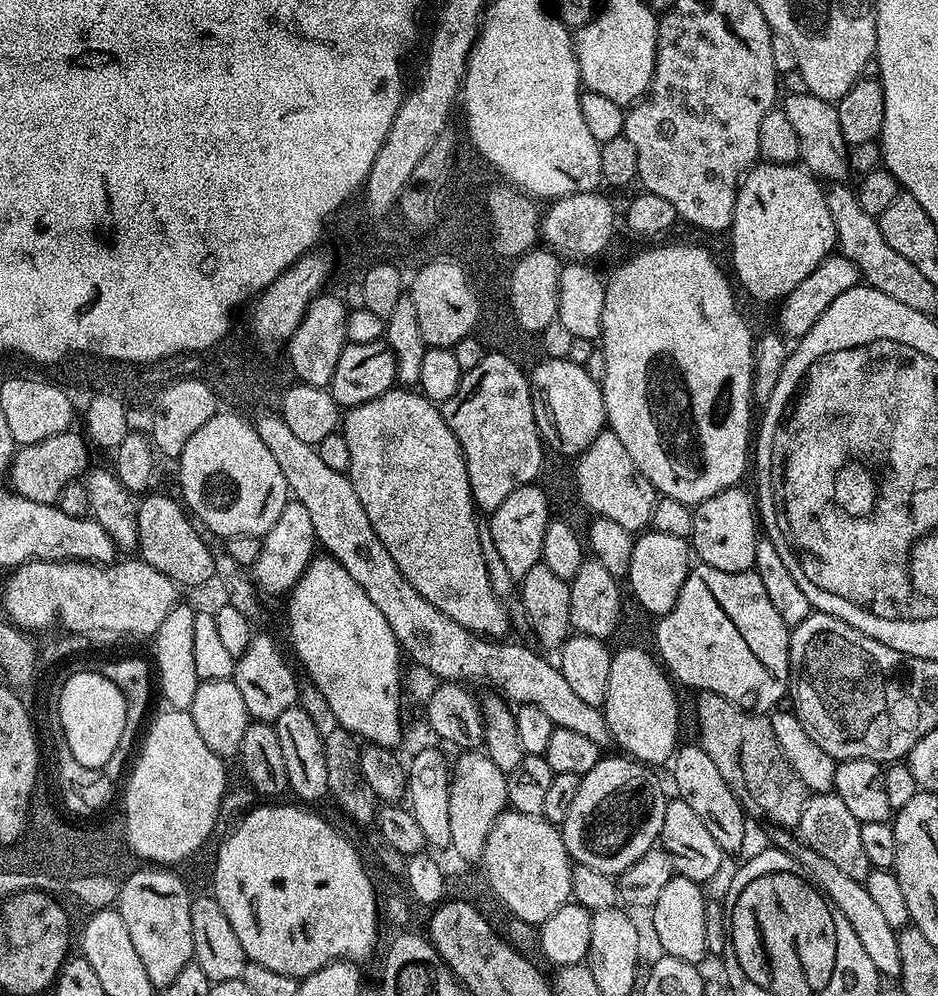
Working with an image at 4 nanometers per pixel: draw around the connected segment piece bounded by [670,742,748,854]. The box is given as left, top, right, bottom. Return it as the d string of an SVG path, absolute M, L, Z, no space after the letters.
M681 743L670 761L671 768L672 784L676 787L675 795L684 800L686 806L690 806L694 814L698 814L698 818L702 818L706 830L713 836L714 842L718 842L723 852L732 854L738 851L748 836L748 824L744 821L746 809L726 782L726 778L722 778L718 766L714 766L714 758L710 758L710 754L706 754L706 750L699 743Z

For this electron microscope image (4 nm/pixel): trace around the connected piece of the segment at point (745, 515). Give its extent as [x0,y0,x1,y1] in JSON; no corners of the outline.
[690,487,758,572]

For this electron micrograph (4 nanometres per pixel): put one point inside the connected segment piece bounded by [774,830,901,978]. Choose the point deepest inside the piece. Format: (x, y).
(854, 900)

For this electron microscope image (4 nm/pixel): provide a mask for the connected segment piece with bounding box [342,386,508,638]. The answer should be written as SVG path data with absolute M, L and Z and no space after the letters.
M393 386L386 394L382 394L378 398L370 398L370 402L362 402L358 406L347 409L342 416L342 434L346 438L346 446L350 450L350 462L346 473L348 481L354 486L354 494L358 494L358 502L362 502L362 510L366 510L366 518L370 518L370 526L374 526L374 534L378 534L378 538L382 538L382 546L386 546L386 550L390 552L390 558L394 558L398 570L402 570L402 574L408 579L410 586L414 586L414 590L418 590L418 594L422 594L422 598L426 598L426 602L438 606L438 610L442 610L442 614L454 618L454 622L458 622L458 626L475 632L477 636L507 637L504 635L508 632L508 612L500 605L500 600L496 597L495 590L492 589L492 576L488 573L487 562L484 561L486 549L478 546L478 509L472 502L466 462L458 438L454 438L450 426L446 426L443 411L419 391L409 390L404 386Z

